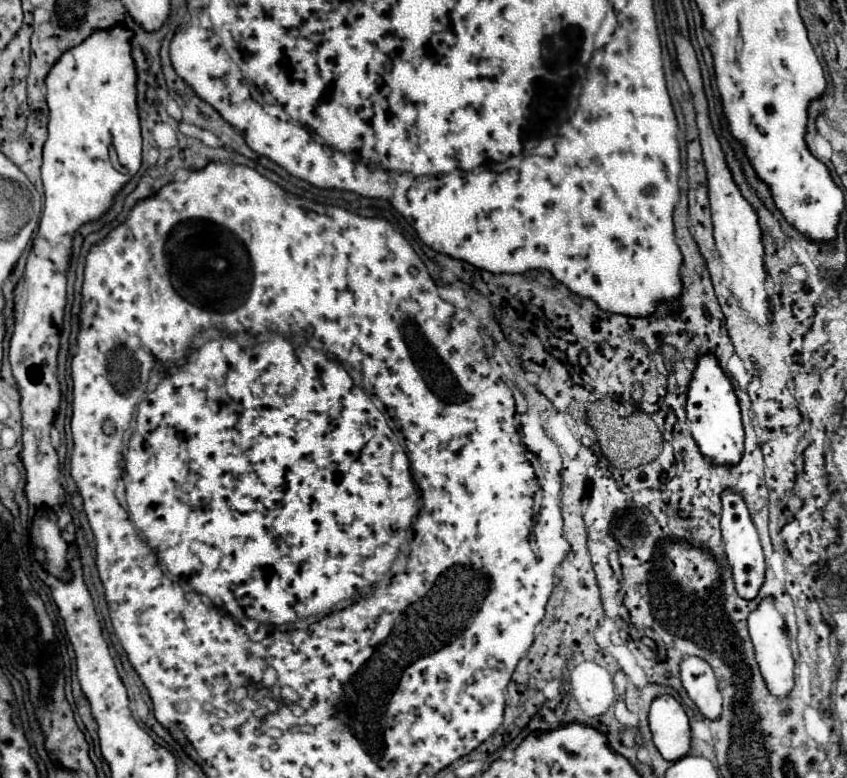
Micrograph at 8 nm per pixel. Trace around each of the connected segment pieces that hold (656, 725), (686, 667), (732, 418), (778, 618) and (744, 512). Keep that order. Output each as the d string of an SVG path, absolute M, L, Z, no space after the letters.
M660 695L652 701L648 723L654 745L666 761L678 761L690 753L690 719L672 695Z
M684 657L680 661L680 679L700 713L708 719L716 719L722 711L722 697L710 665L700 657Z
M704 353L698 357L692 381L688 387L688 401L686 401L688 423L694 441L698 443L702 455L712 457L718 465L736 465L740 461L742 445L744 445L744 429L740 417L740 403L734 393L734 385L718 365L714 353Z
M772 597L762 599L758 603L758 607L750 613L748 629L750 629L754 649L756 649L756 661L760 665L762 677L764 677L770 693L776 697L786 697L790 693L790 689L794 687L794 657L792 657L790 645L788 645L784 615L776 609L776 603Z
M724 489L720 493L720 501L722 501L720 529L722 529L722 539L726 543L726 557L732 567L736 591L744 599L754 599L764 581L764 553L762 553L762 545L758 541L756 527L752 523L746 503L742 501L742 497L738 493L734 493L732 489Z

